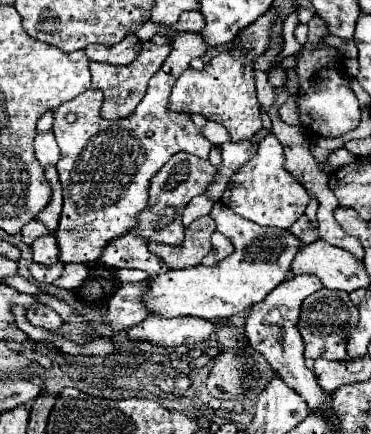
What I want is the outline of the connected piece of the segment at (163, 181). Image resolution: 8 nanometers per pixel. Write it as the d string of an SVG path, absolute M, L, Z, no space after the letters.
M176 153L150 181L150 197L144 211L138 213L138 225L134 227L134 235L142 237L144 241L156 241L166 245L180 245L184 241L184 225L182 225L182 211L190 203L192 197L204 193L206 185L214 179L216 167L210 165L208 159L194 157L190 153Z

